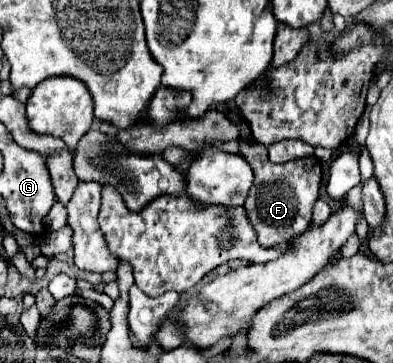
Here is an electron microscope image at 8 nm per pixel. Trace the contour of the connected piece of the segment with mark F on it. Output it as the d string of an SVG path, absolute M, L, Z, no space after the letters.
M241 141L239 153L247 157L247 161L255 171L255 183L245 201L245 209L247 209L247 215L251 217L251 223L257 229L259 243L263 247L285 245L287 241L303 233L307 225L311 225L313 205L319 199L319 189L323 181L321 161L317 157L303 157L297 161L271 163L267 155L267 147L263 147L261 143L249 143L249 141Z

